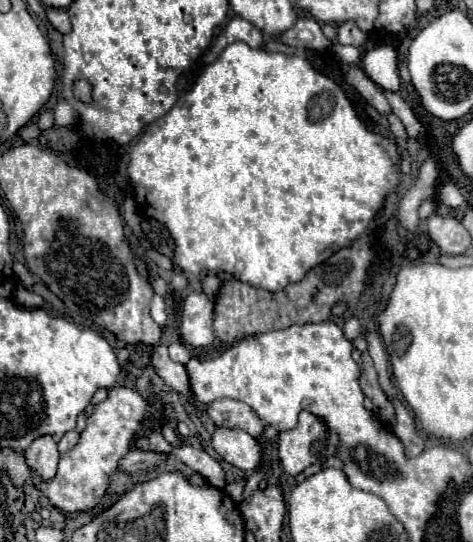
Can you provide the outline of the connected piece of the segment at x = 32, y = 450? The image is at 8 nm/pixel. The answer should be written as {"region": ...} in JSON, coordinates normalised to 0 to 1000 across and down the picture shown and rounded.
{"region":[[[87,803],[78,806],[61,825],[57,825],[57,858],[91,880],[95,887],[112,884],[121,873],[121,854],[125,854],[125,832],[121,817],[112,814],[108,803]]]}

